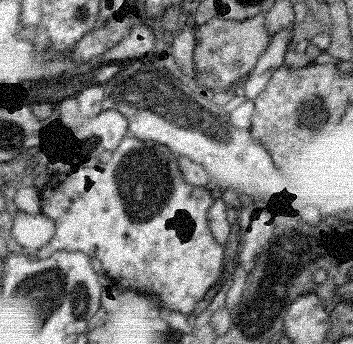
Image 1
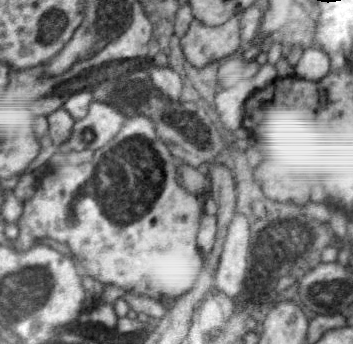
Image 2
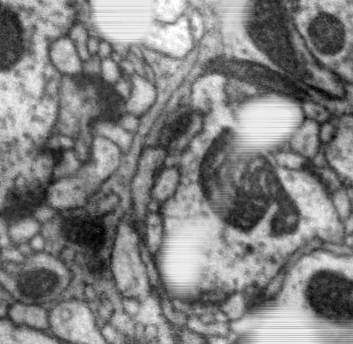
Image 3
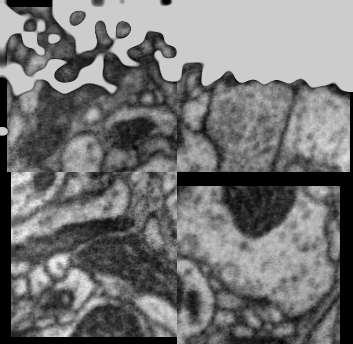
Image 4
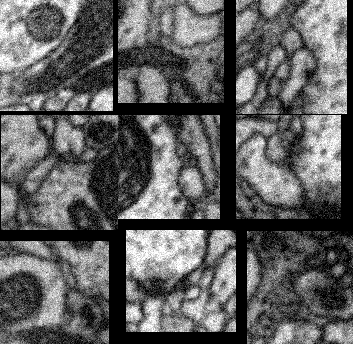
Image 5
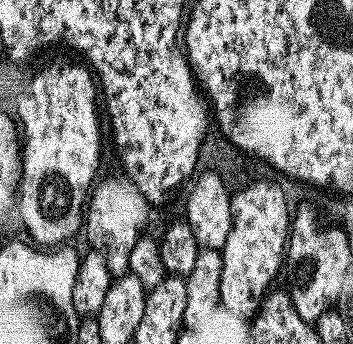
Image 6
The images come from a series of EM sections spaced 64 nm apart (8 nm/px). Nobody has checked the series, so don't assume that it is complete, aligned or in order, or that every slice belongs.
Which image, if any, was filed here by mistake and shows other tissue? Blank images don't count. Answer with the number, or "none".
6

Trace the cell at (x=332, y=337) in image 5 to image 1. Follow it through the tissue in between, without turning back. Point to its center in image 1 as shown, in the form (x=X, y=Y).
(x=344, y=322)

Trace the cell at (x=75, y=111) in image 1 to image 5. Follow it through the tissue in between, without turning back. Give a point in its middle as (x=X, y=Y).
(x=70, y=141)

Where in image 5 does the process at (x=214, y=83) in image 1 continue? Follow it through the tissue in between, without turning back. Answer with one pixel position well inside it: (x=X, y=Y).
(x=191, y=30)

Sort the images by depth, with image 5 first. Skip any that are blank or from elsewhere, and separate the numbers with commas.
5, 3, 2, 4, 1

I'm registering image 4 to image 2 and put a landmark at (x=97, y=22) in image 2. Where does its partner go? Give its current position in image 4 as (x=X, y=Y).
(x=84, y=184)

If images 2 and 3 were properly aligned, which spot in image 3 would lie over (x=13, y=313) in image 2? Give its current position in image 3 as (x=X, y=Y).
(x=344, y=322)

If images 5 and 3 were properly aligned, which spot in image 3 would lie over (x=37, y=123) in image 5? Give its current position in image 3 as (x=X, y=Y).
(x=333, y=131)

